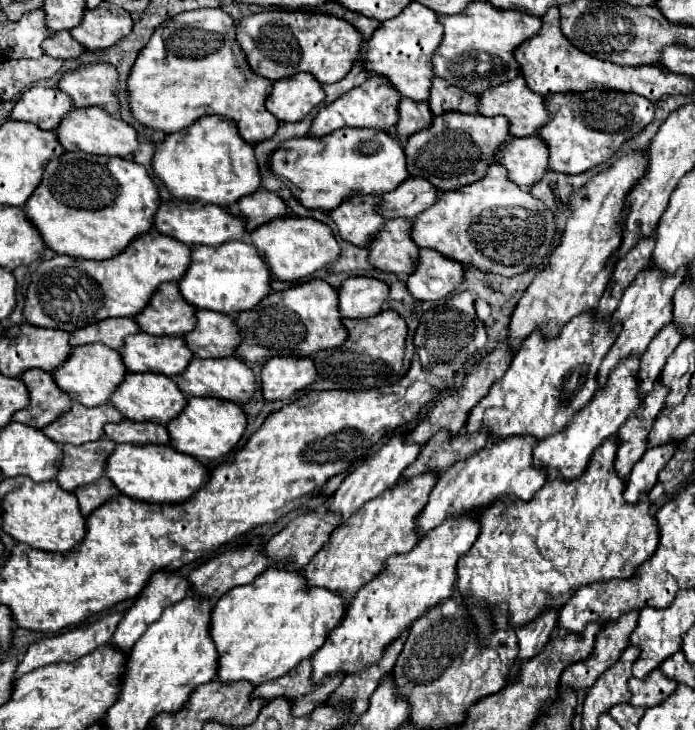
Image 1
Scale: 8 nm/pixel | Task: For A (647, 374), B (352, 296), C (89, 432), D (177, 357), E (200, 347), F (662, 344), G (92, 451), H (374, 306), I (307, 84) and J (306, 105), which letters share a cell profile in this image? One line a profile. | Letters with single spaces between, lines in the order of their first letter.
A F
B H
C
D
E
G
I J

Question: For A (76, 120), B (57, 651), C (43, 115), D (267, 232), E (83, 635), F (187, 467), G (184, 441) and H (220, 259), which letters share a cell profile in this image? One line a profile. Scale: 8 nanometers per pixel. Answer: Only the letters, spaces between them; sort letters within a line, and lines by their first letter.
A
B E
C
D
F
G
H

